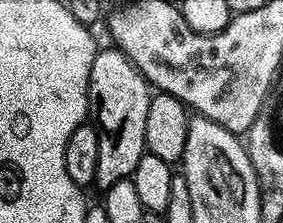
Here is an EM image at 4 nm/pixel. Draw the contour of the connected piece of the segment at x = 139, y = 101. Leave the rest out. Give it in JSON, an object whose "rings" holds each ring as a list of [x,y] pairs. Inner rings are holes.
{"rings":[[[101,49],[90,68],[88,118],[98,132],[98,172],[95,185],[108,190],[118,180],[131,178],[138,160],[146,153],[146,108],[150,97],[147,78],[123,52]]]}

